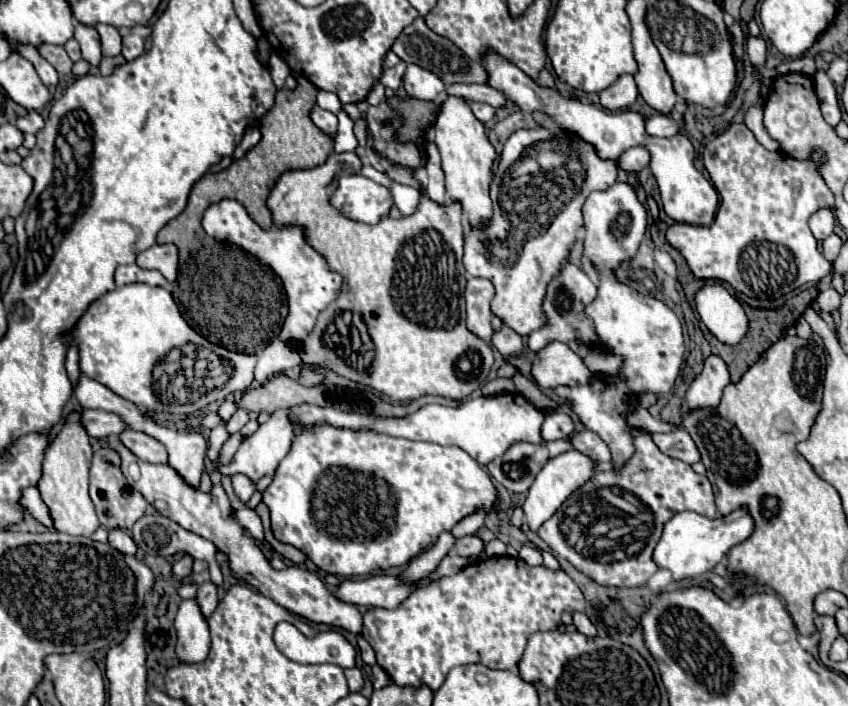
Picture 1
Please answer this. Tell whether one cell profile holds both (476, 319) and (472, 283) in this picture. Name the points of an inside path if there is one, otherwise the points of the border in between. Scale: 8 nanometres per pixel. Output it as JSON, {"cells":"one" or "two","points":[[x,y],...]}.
{"cells":"one","points":[[469,301]]}

